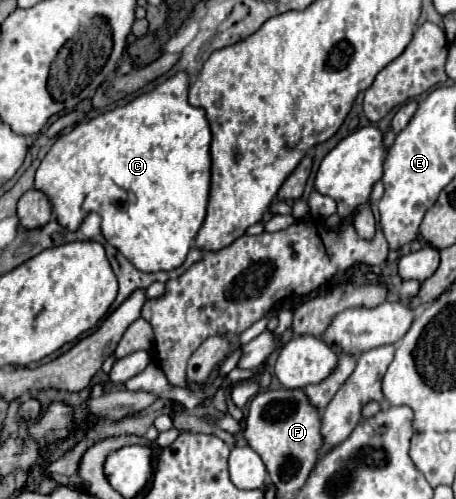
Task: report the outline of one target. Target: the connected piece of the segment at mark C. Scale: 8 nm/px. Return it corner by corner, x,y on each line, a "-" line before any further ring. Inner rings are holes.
178,71
174,77
156,85
152,91
138,95
134,101
78,123
72,131
56,139
36,171
34,187
50,197
54,215
62,227
76,231
82,219
90,211
96,211
102,217
102,235
106,241
136,269
146,273
180,267
206,217
212,133
204,109
188,103
188,85
188,73

